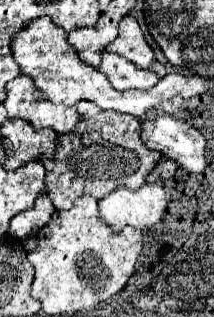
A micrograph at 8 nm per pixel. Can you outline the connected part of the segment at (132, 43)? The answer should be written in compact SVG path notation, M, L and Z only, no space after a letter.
M134 16L122 18L118 30L120 30L118 38L112 40L104 50L114 52L118 56L124 56L126 60L136 64L138 68L144 68L144 70L150 68L154 62L154 50L144 40L136 18Z

